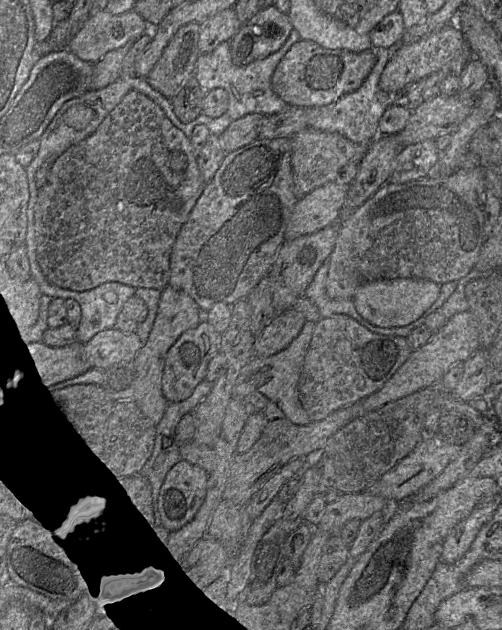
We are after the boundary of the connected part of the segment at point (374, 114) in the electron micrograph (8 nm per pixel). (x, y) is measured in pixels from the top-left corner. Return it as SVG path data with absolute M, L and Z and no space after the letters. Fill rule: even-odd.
M393 45L391 48L374 49L377 61L359 89L342 96L334 103L306 108L309 127L320 131L339 133L355 143L371 143L379 136L380 118L385 110L393 104L397 94L383 91L379 86L380 77L390 57L397 49L397 45Z

